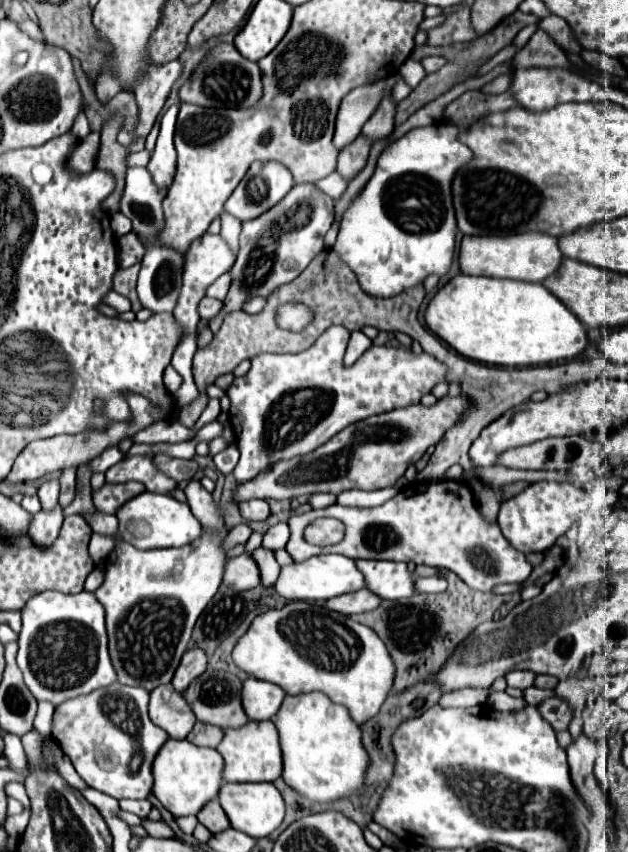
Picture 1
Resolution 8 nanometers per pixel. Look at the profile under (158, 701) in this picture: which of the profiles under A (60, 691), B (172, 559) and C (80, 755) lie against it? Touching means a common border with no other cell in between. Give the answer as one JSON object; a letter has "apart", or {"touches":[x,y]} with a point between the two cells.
{"A":"apart","B":{"touches":[158,686]},"C":{"touches":[152,721]}}

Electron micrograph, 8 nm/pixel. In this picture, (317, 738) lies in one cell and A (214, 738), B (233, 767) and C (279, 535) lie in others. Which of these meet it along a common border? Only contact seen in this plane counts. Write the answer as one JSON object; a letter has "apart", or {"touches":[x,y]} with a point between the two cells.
{"A":"apart","B":{"touches":[280,746]},"C":"apart"}

